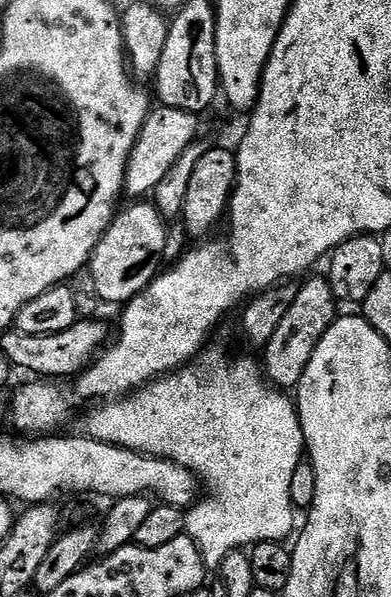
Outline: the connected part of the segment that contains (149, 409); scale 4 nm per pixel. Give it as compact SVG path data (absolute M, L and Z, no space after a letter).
M207 348L198 354L193 361L185 364L180 369L174 370L161 377L154 378L148 385L134 390L129 395L123 395L117 399L107 400L105 403L99 404L98 409L86 421L85 436L93 439L93 441L103 441L109 445L119 445L125 449L131 449L137 453L145 453L148 457L163 457L169 461L180 463L184 467L191 469L199 479L199 482L210 492L210 497L203 496L198 504L189 510L186 516L185 536L190 537L196 543L196 547L202 556L202 562L206 564L207 570L214 571L221 566L222 560L230 553L237 553L245 550L247 547L256 544L258 541L281 541L287 540L286 536L290 532L293 534L294 516L296 510L292 503L292 474L296 472L296 467L304 460L304 450L306 448L306 437L302 433L302 424L298 418L298 410L295 402L290 401L283 390L270 384L263 366L258 365L250 357L238 357L233 361L226 353L221 353L218 349Z

